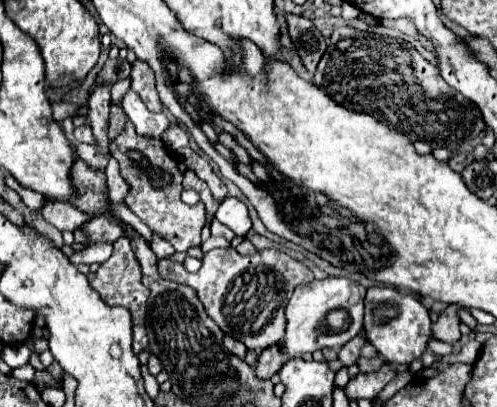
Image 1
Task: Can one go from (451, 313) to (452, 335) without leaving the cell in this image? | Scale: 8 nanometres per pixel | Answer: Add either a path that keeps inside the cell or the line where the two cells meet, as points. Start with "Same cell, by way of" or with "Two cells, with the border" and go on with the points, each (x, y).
Same cell, by way of (453, 324)

